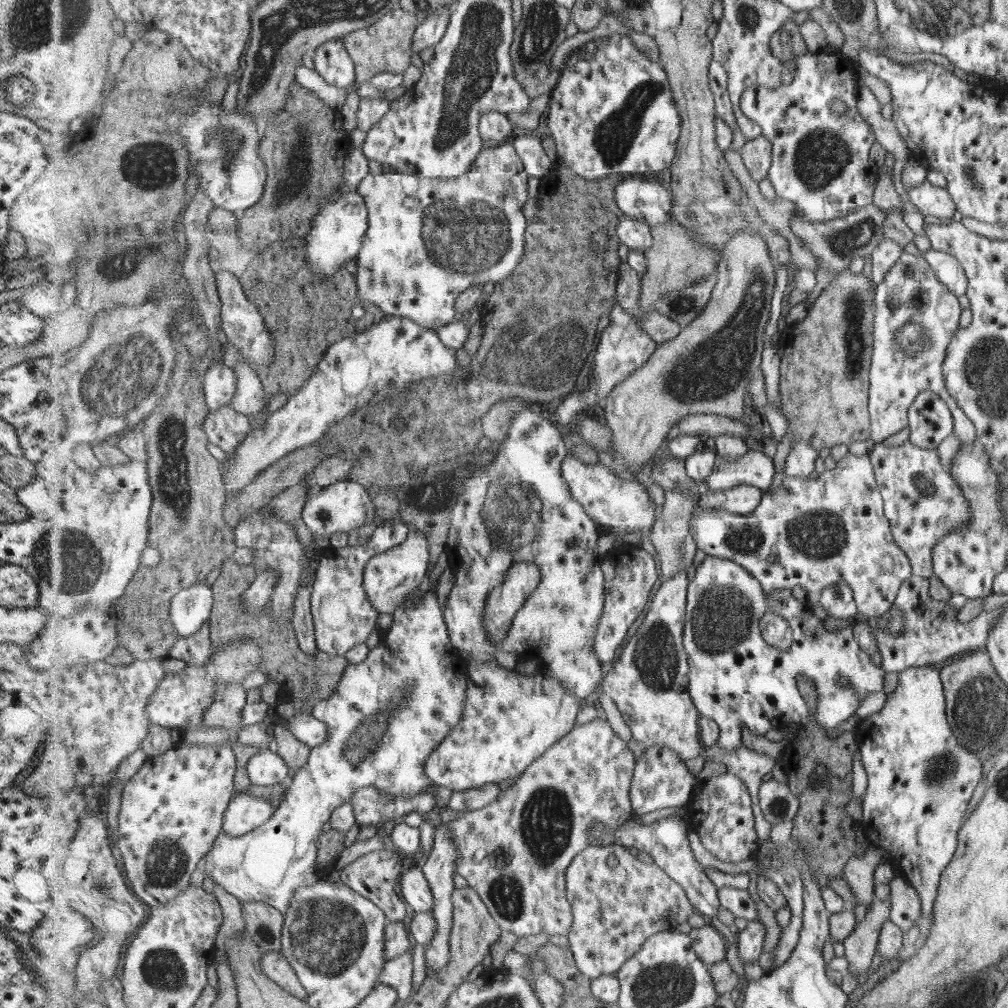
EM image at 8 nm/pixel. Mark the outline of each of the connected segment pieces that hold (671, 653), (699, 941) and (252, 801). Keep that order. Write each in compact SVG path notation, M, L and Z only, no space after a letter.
M685 569L672 577L658 588L642 624L625 645L613 668L604 676L602 690L617 703L625 722L631 727L633 739L644 743L647 748L650 746L672 748L682 759L689 760L703 755L705 750L700 737L700 712L690 693L689 653L683 640L690 582L687 580Z
M713 926L695 928L689 934L694 939L695 952L698 952L708 966L723 962L727 958L727 951L732 949L725 946L723 934Z
M236 792L224 819L223 832L243 836L266 824L277 812L271 800Z

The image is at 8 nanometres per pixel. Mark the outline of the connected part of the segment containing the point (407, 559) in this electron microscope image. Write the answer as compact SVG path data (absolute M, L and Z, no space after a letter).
M412 528L408 539L403 544L398 544L395 548L390 548L379 553L367 563L365 570L364 588L370 597L371 604L379 612L392 614L398 610L409 596L417 591L421 585L421 580L429 572L429 548L427 542L423 540L422 530Z

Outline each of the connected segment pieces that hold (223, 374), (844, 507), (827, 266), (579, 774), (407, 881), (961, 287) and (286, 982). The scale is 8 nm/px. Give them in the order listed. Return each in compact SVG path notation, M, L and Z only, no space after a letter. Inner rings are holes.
M225 364L213 366L204 375L206 404L211 411L231 404L239 386L239 376Z
M847 454L836 467L823 471L818 479L784 476L782 485L763 495L762 503L749 515L723 509L708 509L697 504L691 519L692 533L699 549L711 555L742 564L762 583L769 596L775 590L797 586L807 593L823 592L839 583L846 583L854 592L860 617L875 621L893 606L902 581L909 578L910 563L894 539L885 500L879 488L874 464L869 454Z
M876 204L856 209L850 215L825 221L822 223L810 223L805 217L794 216L791 221L792 232L802 239L806 248L815 256L815 279L817 284L810 291L805 301L802 301L788 310L784 318L786 326L798 325L808 315L808 308L814 304L821 291L825 290L834 278L850 268L851 261L857 257L869 256L879 243L886 237L883 236L883 224L887 218L887 210L879 208Z
M607 717L606 721L595 718L572 727L565 738L531 764L509 789L501 792L494 804L458 814L446 824L459 850L456 872L480 894L503 931L518 938L541 933L568 936L575 918L567 896L567 869L587 848L613 845L614 832L635 815L630 791L636 767L635 754ZM597 824L605 826L606 834L595 845L590 830Z
M411 869L400 879L402 897L414 909L415 913L433 911L436 905L430 881L424 875L424 869Z
M931 247L923 253L923 258L949 292L955 293L955 296L965 295L968 280L956 258Z
M265 951L262 954L262 969L274 980L295 996L307 1000L308 992L302 985L293 965L281 951Z

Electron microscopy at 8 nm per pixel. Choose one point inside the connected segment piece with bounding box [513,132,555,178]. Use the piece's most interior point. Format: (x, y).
(537, 162)

